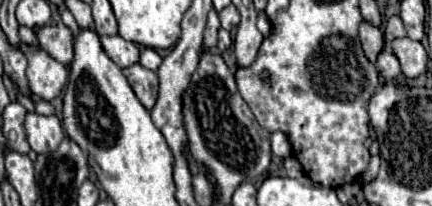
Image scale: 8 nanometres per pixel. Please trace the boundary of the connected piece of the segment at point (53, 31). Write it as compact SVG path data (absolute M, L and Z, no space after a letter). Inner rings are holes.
M45 25L37 29L37 39L39 45L59 63L69 65L73 61L73 35L67 25Z

